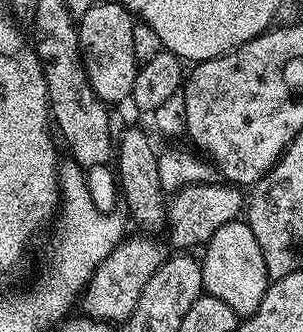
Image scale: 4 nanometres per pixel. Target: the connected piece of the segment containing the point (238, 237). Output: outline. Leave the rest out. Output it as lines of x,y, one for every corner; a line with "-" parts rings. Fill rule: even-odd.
235,220
224,224
204,244
201,251
202,288
216,300
224,300
232,312
239,316
249,316
260,308
260,300
264,300
264,292
268,285
264,254
260,252
260,244
256,244
256,236
252,236
252,228
245,220

